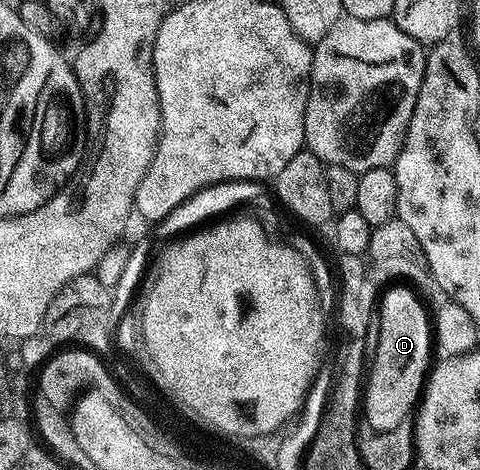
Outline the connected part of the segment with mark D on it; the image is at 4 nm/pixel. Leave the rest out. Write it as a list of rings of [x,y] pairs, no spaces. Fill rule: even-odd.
[[[390,287],[386,292],[381,292],[380,302],[376,307],[376,329],[377,325],[378,344],[372,347],[374,364],[369,364],[368,378],[364,383],[364,419],[366,417],[370,422],[370,431],[387,431],[396,429],[400,421],[408,418],[423,394],[424,380],[432,363],[432,319],[428,311],[426,315],[426,307],[418,300],[416,292],[409,291],[406,287]]]

